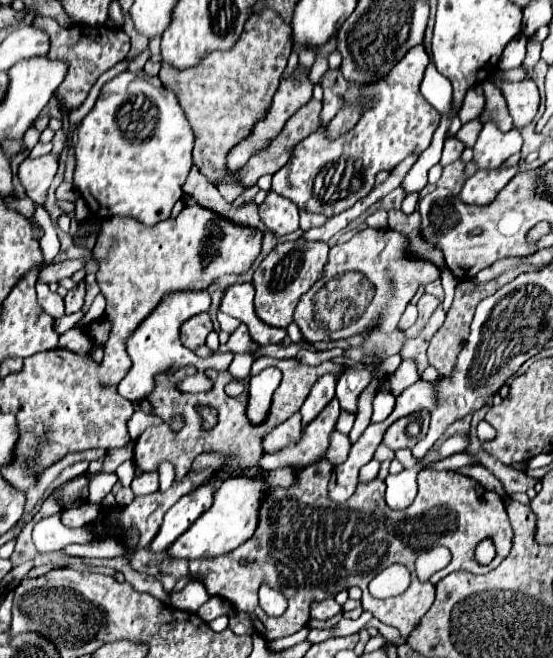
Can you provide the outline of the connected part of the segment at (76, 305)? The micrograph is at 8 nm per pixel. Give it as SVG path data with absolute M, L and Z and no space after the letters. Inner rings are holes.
M80 284L76 290L70 290L64 298L64 304L66 304L66 314L74 314L78 312L82 306L84 306L84 286Z

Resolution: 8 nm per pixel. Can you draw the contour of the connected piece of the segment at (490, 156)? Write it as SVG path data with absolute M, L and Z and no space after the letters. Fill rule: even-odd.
M488 120L482 124L482 130L478 134L478 142L474 144L474 162L480 170L494 170L504 160L508 160L512 154L520 152L522 148L522 136L518 130L500 132L496 122Z

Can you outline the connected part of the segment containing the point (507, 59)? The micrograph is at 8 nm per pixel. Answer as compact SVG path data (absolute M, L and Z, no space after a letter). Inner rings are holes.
M520 34L504 48L504 54L502 54L498 66L500 68L518 68L518 66L522 66L524 56L526 56L526 36Z

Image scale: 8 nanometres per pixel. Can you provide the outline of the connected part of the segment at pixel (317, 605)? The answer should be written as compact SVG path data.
M328 598L324 602L312 602L312 606L310 606L310 616L318 618L318 620L328 620L340 612L342 612L342 608L334 598Z

